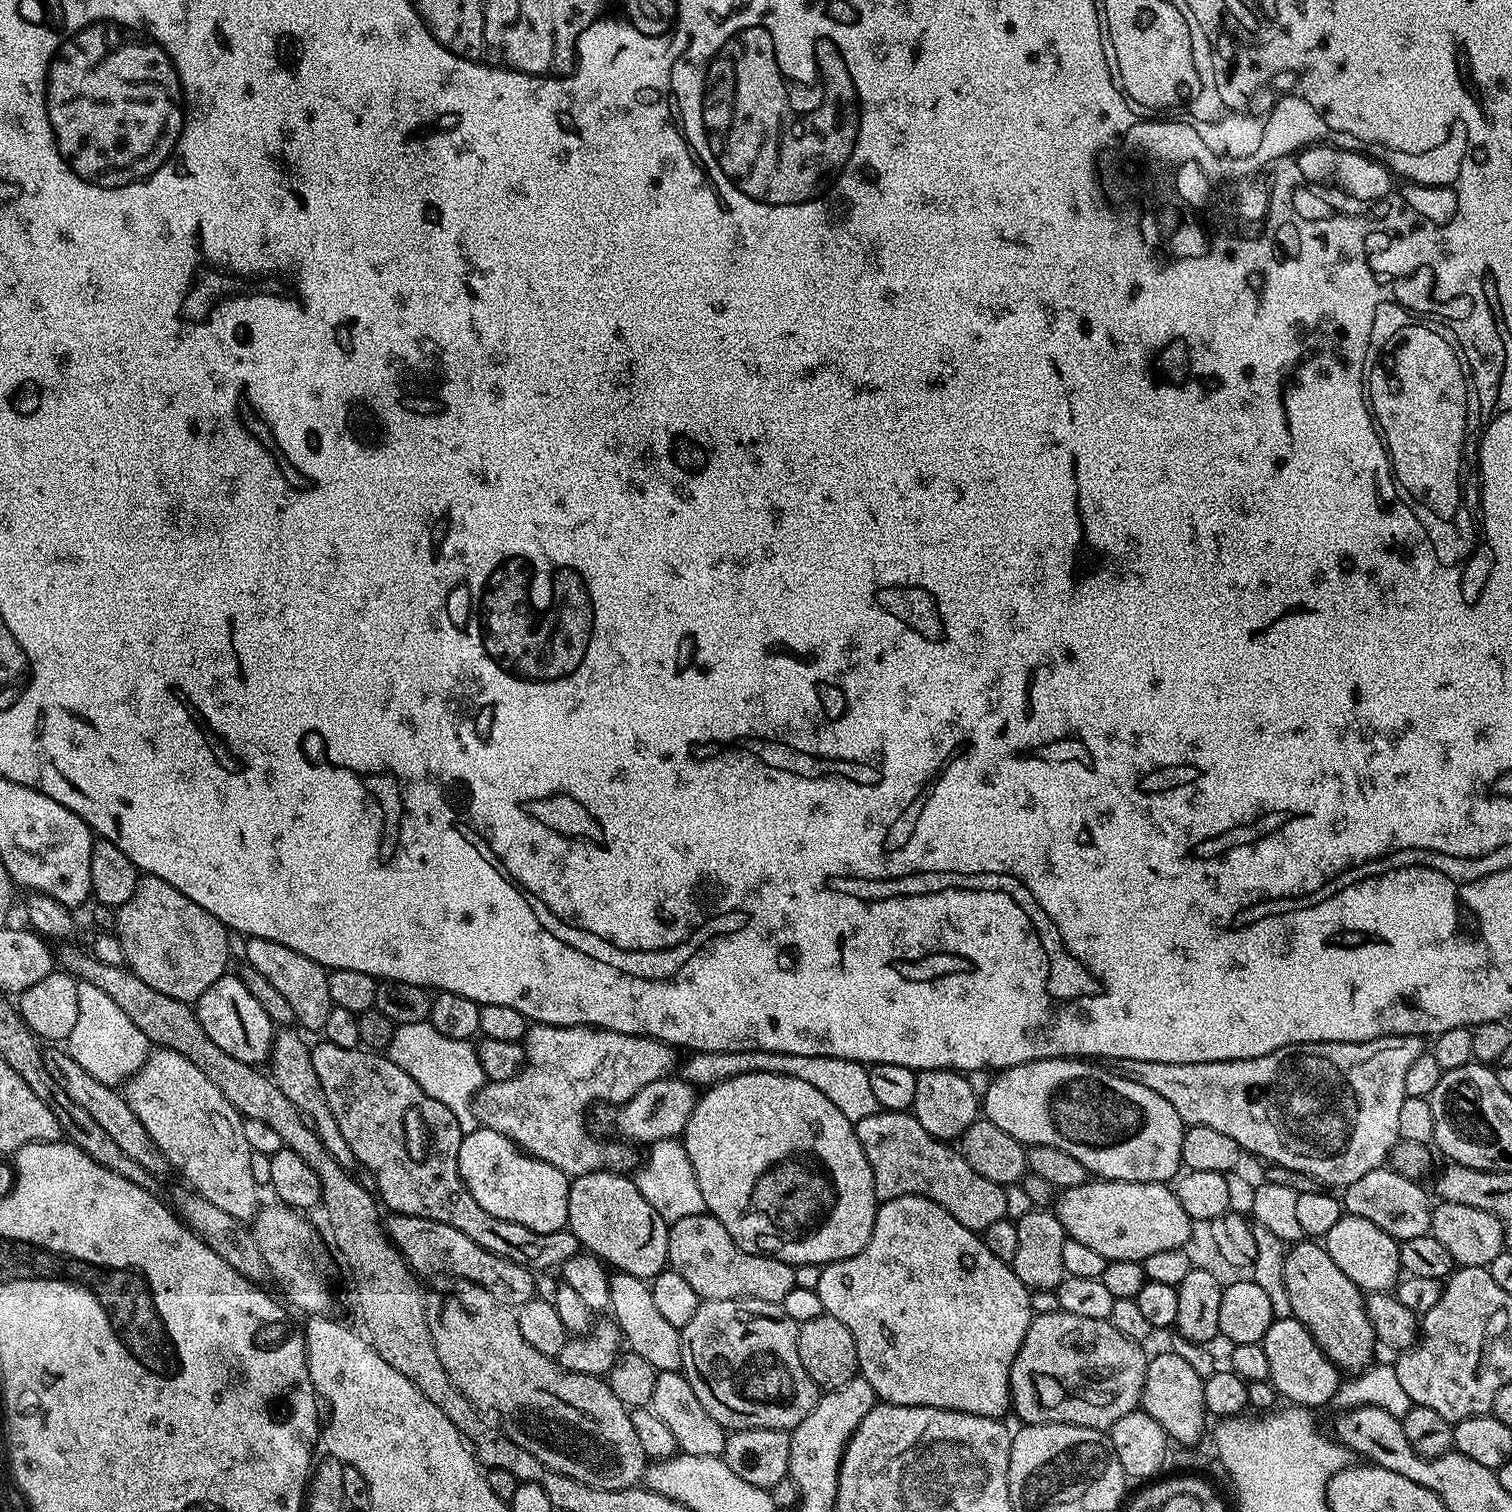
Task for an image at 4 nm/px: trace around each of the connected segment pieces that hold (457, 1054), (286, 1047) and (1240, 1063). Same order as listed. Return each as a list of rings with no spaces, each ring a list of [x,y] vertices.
[[[427,1022],[402,1024],[397,1027],[394,1038],[390,1038],[386,1055],[394,1062],[394,1066],[406,1070],[406,1074],[410,1074],[410,1078],[414,1078],[414,1082],[418,1082],[418,1086],[422,1086],[422,1090],[426,1090],[426,1094],[430,1094],[430,1098],[434,1098],[434,1102],[442,1102],[442,1106],[446,1106],[446,1110],[450,1110],[450,1114],[454,1114],[454,1118],[458,1118],[461,1133],[472,1132],[477,1128],[474,1101],[480,1089],[484,1087],[486,1079],[483,1063],[479,1060],[477,1045],[472,1040],[446,1038],[446,1034],[438,1034],[438,1030],[434,1030],[434,1026]]]
[[[284,1026],[272,1037],[272,1055],[270,1057],[270,1075],[273,1082],[294,1102],[294,1106],[303,1116],[311,1114],[314,1117],[314,1126],[318,1138],[324,1149],[332,1155],[338,1166],[349,1170],[357,1167],[354,1150],[350,1150],[350,1142],[342,1135],[342,1129],[338,1127],[338,1121],[334,1119],[334,1110],[330,1110],[330,1102],[326,1102],[326,1090],[322,1090],[322,1082],[318,1082],[318,1074],[314,1074],[314,1062],[312,1061],[312,1049],[309,1041],[304,1041],[295,1027]]]
[[[1380,1036],[1376,1040],[1363,1040],[1357,1044],[1291,1044],[1285,1048],[1274,1050],[1262,1058],[1253,1060],[1219,1060],[1209,1064],[1175,1064],[1174,1062],[1142,1062],[1142,1058],[1122,1058],[1115,1061],[1114,1070],[1122,1078],[1130,1078],[1130,1082],[1138,1082],[1138,1086],[1146,1086],[1146,1090],[1154,1090],[1154,1094],[1162,1094],[1174,1110],[1184,1120],[1185,1125],[1201,1124],[1210,1126],[1221,1134],[1234,1138],[1238,1146],[1245,1153],[1253,1152],[1256,1156],[1268,1160],[1269,1165],[1298,1170],[1302,1174],[1310,1174],[1321,1185],[1340,1184],[1347,1186],[1358,1182],[1362,1174],[1370,1174],[1370,1170],[1381,1167],[1389,1159],[1393,1146],[1398,1142],[1398,1109],[1404,1101],[1404,1087],[1406,1086],[1406,1069],[1426,1051],[1426,1044],[1418,1036]]]

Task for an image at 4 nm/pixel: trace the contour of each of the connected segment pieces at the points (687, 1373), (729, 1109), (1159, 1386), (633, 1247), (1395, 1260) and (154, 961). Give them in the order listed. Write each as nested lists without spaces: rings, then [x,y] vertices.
[[[701,1300],[694,1318],[680,1329],[682,1371],[698,1402],[725,1430],[738,1428],[779,1428],[791,1430],[814,1410],[818,1399],[816,1384],[798,1358],[800,1329],[779,1304],[757,1300]]]
[[[751,1072],[731,1076],[726,1082],[712,1085],[697,1099],[694,1114],[690,1114],[690,1122],[684,1131],[682,1143],[686,1154],[690,1154],[690,1166],[694,1166],[694,1178],[698,1178],[698,1190],[702,1190],[705,1209],[714,1218],[718,1218],[722,1226],[726,1226],[730,1238],[734,1238],[734,1242],[742,1250],[759,1256],[773,1256],[793,1266],[799,1264],[823,1266],[858,1254],[866,1246],[866,1242],[870,1242],[878,1201],[870,1162],[858,1142],[856,1125],[846,1118],[846,1114],[842,1114],[842,1110],[838,1110],[838,1106],[834,1106],[834,1102],[830,1102],[830,1098],[826,1098],[826,1094],[814,1090],[814,1086],[801,1082],[799,1078],[769,1072]]]
[[[1174,1350],[1160,1352],[1149,1359],[1140,1403],[1142,1411],[1162,1426],[1169,1441],[1180,1446],[1196,1446],[1203,1436],[1205,1439],[1204,1420],[1209,1419],[1209,1414],[1204,1404],[1204,1382],[1205,1377],[1194,1374],[1194,1369]]]
[[[601,1170],[575,1177],[568,1185],[567,1231],[576,1235],[583,1251],[591,1252],[615,1271],[634,1274],[639,1280],[647,1281],[651,1281],[653,1276],[665,1271],[668,1262],[669,1227],[669,1221],[661,1218],[658,1210],[654,1210],[654,1206],[650,1206],[650,1202],[642,1198],[631,1175]]]
[[[1341,1215],[1340,1220],[1334,1222],[1334,1227],[1324,1235],[1322,1243],[1330,1258],[1334,1258],[1338,1270],[1342,1270],[1342,1274],[1346,1274],[1346,1278],[1350,1278],[1350,1282],[1357,1284],[1360,1291],[1365,1294],[1395,1289],[1401,1279],[1398,1241],[1366,1218]]]
[[[141,875],[136,881],[134,894],[130,894],[130,898],[121,908],[115,909],[115,914],[114,934],[122,942],[124,964],[135,976],[142,978],[146,986],[170,998],[178,998],[183,1004],[192,1004],[229,971],[229,929],[224,927],[221,920],[214,918],[214,914],[202,910],[198,902],[190,902],[186,894],[174,890],[170,882],[162,882],[162,878],[157,876]]]

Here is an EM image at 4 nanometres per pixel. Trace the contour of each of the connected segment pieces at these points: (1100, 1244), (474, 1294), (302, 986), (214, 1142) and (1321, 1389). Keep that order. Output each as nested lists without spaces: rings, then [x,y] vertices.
[[[1089,1179],[1086,1184],[1063,1189],[1055,1197],[1054,1211],[1062,1222],[1064,1235],[1074,1242],[1083,1242],[1090,1246],[1102,1258],[1107,1260],[1138,1260],[1143,1262],[1150,1254],[1158,1254],[1158,1250],[1174,1250],[1184,1248],[1192,1236],[1194,1221],[1176,1197],[1175,1191],[1167,1183],[1139,1184],[1133,1180],[1101,1180]]]
[[[464,1282],[459,1287],[460,1296],[450,1297],[441,1306],[440,1317],[437,1320],[435,1317],[431,1329],[434,1350],[438,1350],[438,1358],[446,1370],[450,1382],[454,1382],[454,1386],[458,1386],[460,1393],[466,1398],[470,1398],[470,1402],[486,1417],[489,1424],[495,1424],[497,1428],[501,1428],[509,1438],[518,1442],[518,1446],[522,1446],[522,1450],[530,1450],[530,1454],[534,1454],[534,1458],[538,1458],[538,1462],[542,1462],[548,1468],[566,1474],[578,1482],[586,1482],[586,1486],[598,1486],[602,1490],[622,1490],[639,1485],[645,1479],[650,1461],[648,1455],[642,1450],[642,1445],[638,1443],[638,1434],[634,1434],[634,1422],[629,1409],[625,1408],[622,1402],[618,1402],[618,1398],[614,1398],[614,1390],[610,1390],[607,1379],[569,1370],[553,1357],[534,1350],[534,1346],[530,1346],[530,1342],[526,1342],[526,1338],[522,1338],[522,1330],[518,1330],[518,1322],[513,1309],[508,1308],[505,1304],[499,1304],[494,1297],[486,1294],[486,1290],[482,1290],[477,1284]]]
[[[257,936],[248,937],[243,959],[247,967],[258,970],[258,974],[262,974],[262,978],[272,983],[286,998],[286,1002],[290,1002],[296,1015],[296,1024],[305,1033],[323,1033],[326,1017],[334,1005],[330,998],[328,972],[321,964],[306,958],[306,954],[298,954],[298,950],[290,950],[290,946],[282,946],[282,942],[270,942],[270,938]]]
[[[156,1048],[149,1051],[144,1065],[122,1084],[122,1095],[125,1102],[134,1110],[138,1122],[146,1126],[146,1134],[154,1138],[154,1146],[162,1150],[168,1160],[169,1169],[181,1172],[188,1179],[187,1187],[194,1193],[200,1193],[221,1210],[226,1210],[236,1220],[248,1222],[255,1217],[261,1207],[262,1200],[256,1197],[258,1186],[254,1182],[254,1174],[250,1170],[250,1154],[252,1147],[246,1142],[244,1120],[234,1105],[226,1102],[222,1090],[190,1062],[190,1058],[182,1058],[169,1048]]]
[[[1284,1314],[1284,1317],[1273,1319],[1272,1324],[1262,1337],[1266,1359],[1270,1365],[1271,1380],[1277,1393],[1284,1396],[1289,1405],[1299,1406],[1309,1410],[1317,1410],[1323,1404],[1331,1405],[1336,1398],[1336,1392],[1342,1383],[1342,1373],[1336,1365],[1326,1358],[1326,1354],[1314,1342],[1310,1330],[1302,1326],[1295,1316]]]

